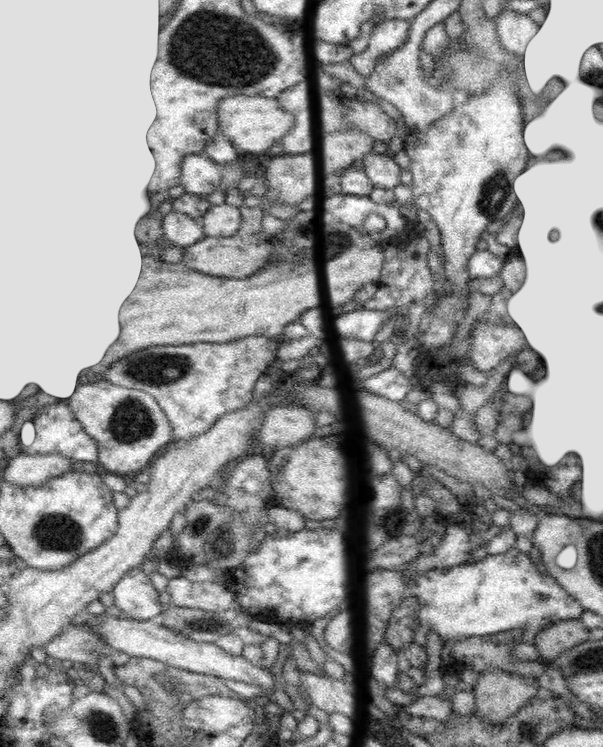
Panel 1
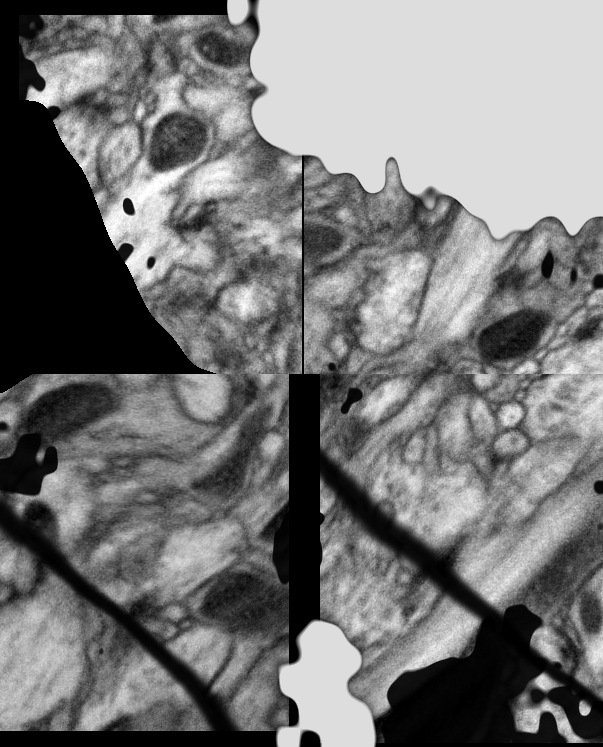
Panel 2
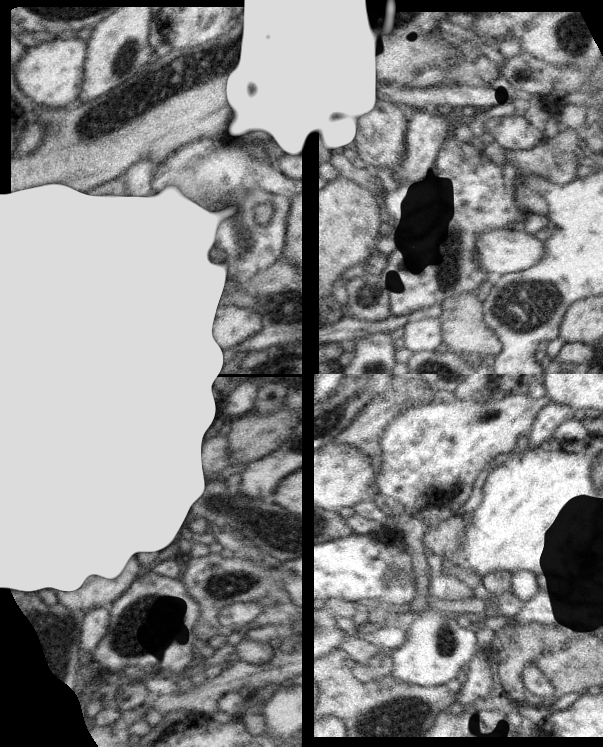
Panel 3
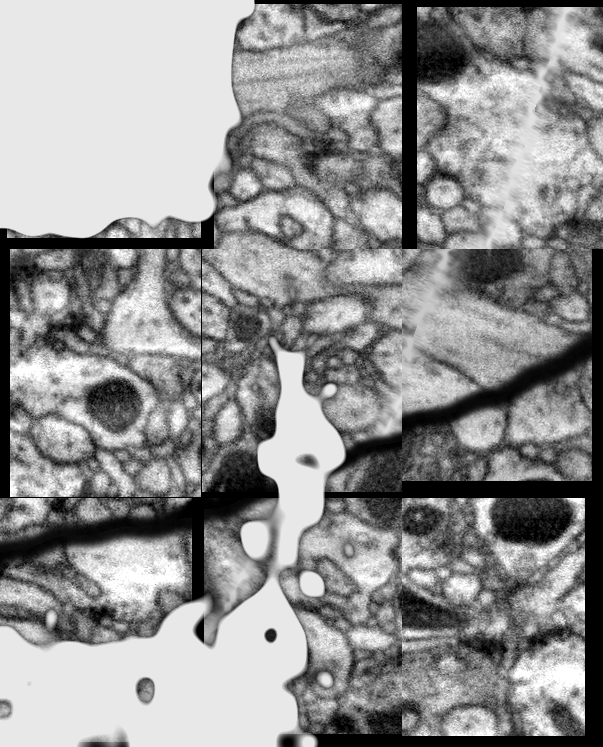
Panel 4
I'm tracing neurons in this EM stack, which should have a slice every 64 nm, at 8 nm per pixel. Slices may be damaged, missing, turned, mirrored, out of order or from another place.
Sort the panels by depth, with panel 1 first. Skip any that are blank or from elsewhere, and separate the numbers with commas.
1, 4, 2, 3

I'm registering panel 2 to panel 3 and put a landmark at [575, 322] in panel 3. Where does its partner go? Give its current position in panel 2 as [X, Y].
[129, 140]

